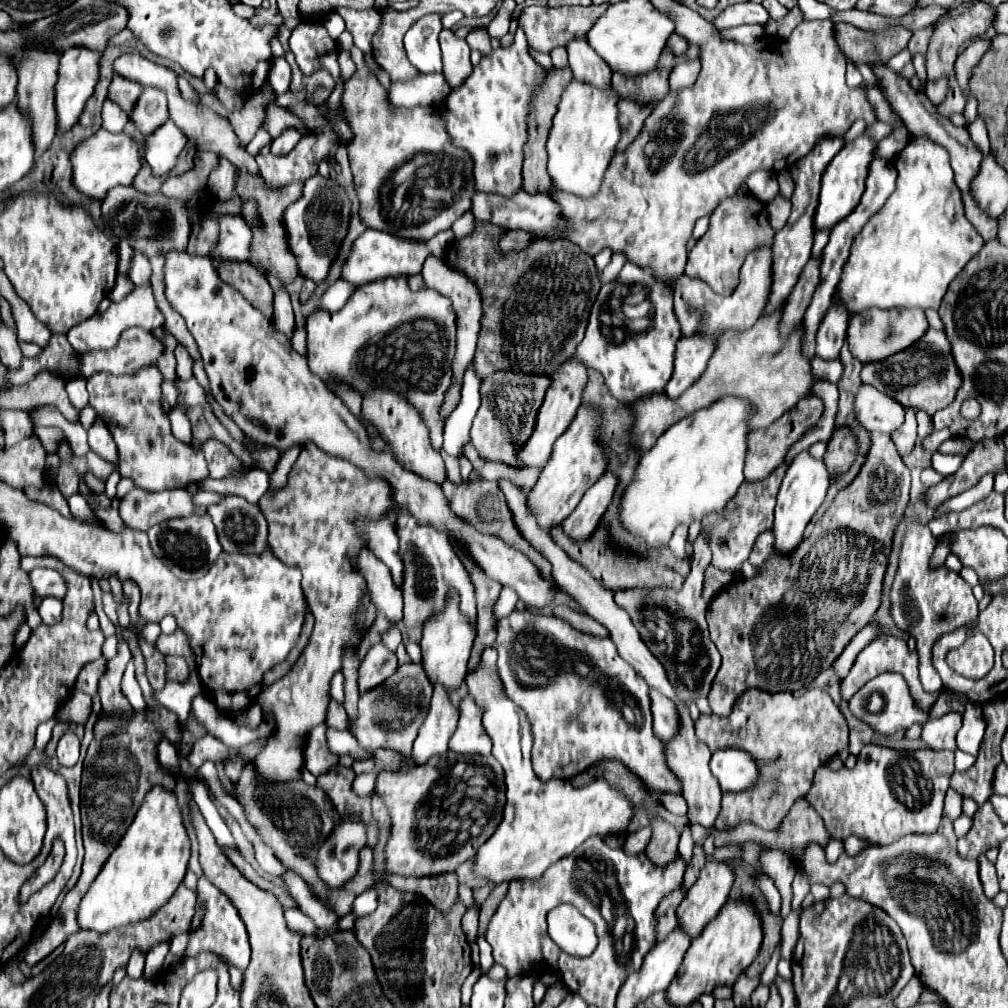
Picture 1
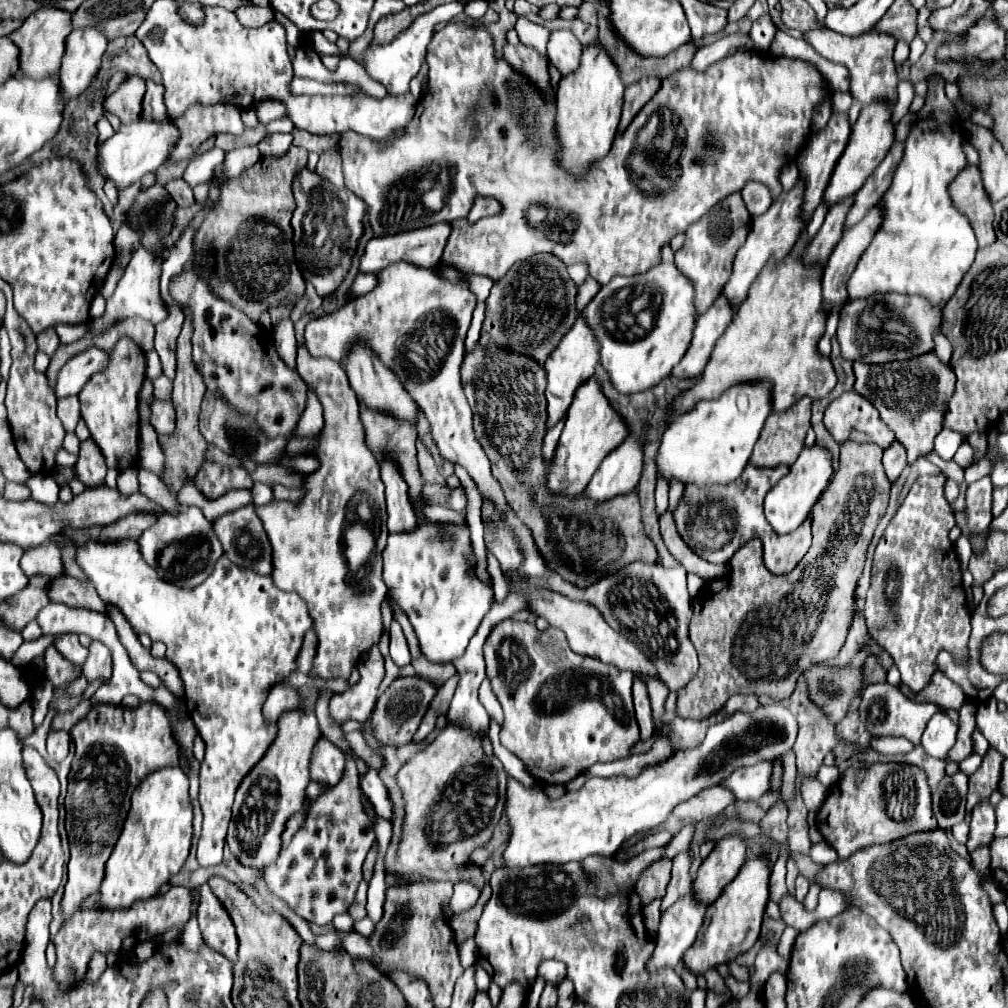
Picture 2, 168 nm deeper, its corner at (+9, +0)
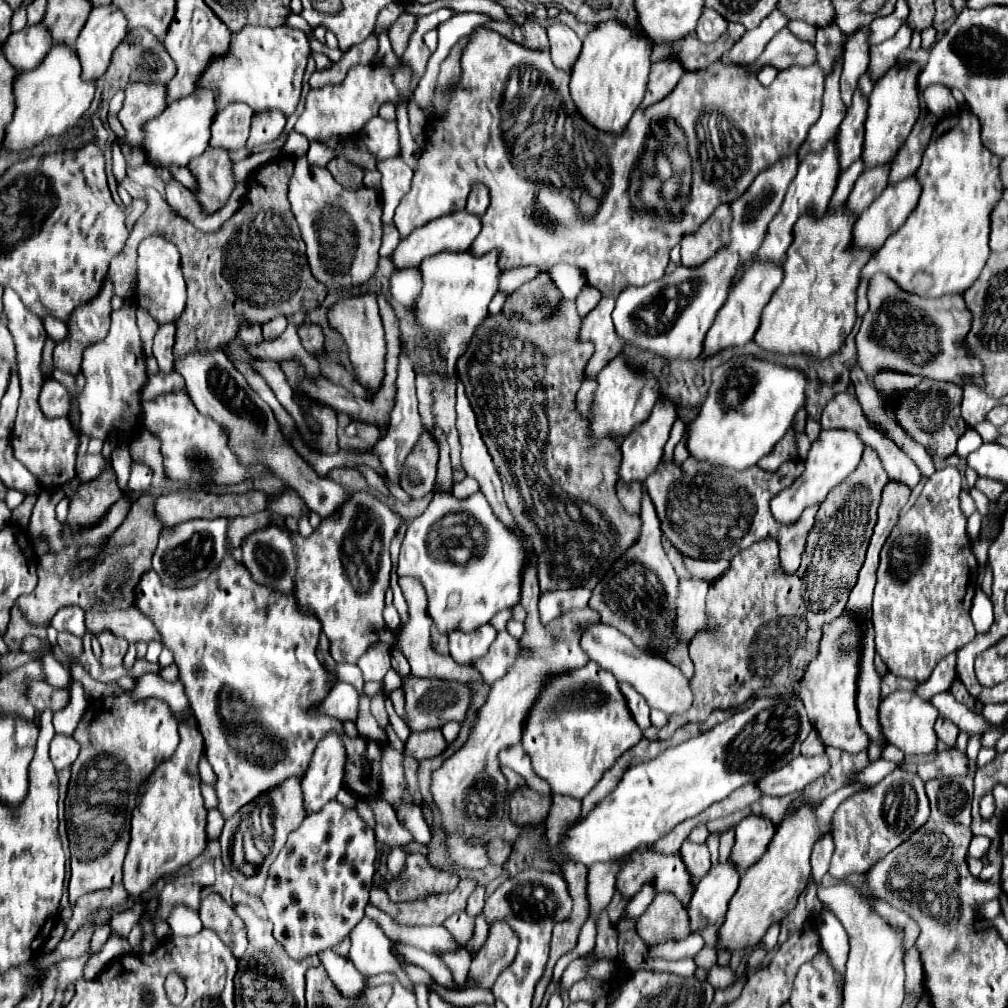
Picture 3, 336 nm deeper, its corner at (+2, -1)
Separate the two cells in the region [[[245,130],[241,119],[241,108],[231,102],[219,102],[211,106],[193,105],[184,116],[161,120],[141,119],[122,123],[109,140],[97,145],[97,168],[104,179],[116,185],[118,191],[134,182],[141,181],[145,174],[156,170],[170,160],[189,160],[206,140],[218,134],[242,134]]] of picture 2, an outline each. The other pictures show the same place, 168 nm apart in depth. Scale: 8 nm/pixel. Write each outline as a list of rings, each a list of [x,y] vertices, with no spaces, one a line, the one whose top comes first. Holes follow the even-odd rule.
[[[219,102],[211,106],[193,105],[184,116],[173,119],[180,131],[171,160],[189,160],[206,140],[218,134],[242,134],[245,130],[241,108],[231,102]]]
[[[170,117],[161,120],[139,118],[137,122],[122,123],[109,140],[97,145],[97,168],[104,179],[114,182],[120,191],[141,181],[145,174],[156,173],[162,164],[170,161],[180,136],[178,127]]]

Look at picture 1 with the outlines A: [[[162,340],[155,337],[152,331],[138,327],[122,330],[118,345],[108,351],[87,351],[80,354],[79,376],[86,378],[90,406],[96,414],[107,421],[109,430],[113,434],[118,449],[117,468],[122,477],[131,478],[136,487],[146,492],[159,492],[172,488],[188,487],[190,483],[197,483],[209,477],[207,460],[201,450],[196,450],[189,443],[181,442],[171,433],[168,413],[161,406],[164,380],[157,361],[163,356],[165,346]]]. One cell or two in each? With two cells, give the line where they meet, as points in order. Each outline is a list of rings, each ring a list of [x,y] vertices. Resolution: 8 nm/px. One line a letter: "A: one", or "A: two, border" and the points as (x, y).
A: two, border (155, 365), (144, 366), (131, 375), (98, 372), (93, 373), (86, 379)

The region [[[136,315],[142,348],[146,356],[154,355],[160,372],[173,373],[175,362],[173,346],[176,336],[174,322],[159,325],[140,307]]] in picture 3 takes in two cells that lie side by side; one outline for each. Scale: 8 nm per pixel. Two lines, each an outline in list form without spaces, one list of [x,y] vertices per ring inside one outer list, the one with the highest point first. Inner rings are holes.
[[[140,307],[138,308],[136,315],[143,351],[146,353],[146,356],[150,356],[150,354],[152,354],[154,335],[156,335],[159,324]]]
[[[174,322],[159,325],[156,335],[154,335],[154,343],[152,346],[152,355],[157,360],[160,372],[165,374],[174,372],[174,352],[176,326]]]

